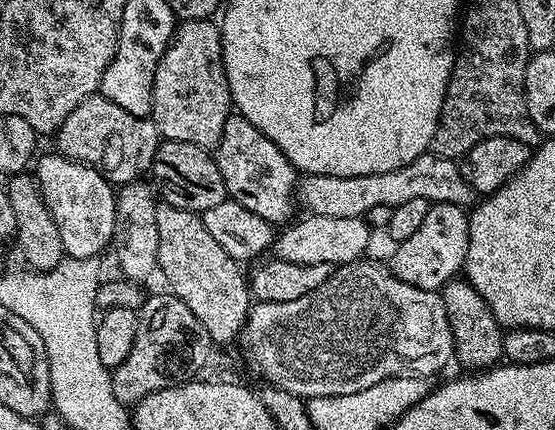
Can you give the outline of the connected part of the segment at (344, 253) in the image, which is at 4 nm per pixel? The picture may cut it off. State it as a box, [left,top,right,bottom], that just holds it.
[272,214,372,265]

